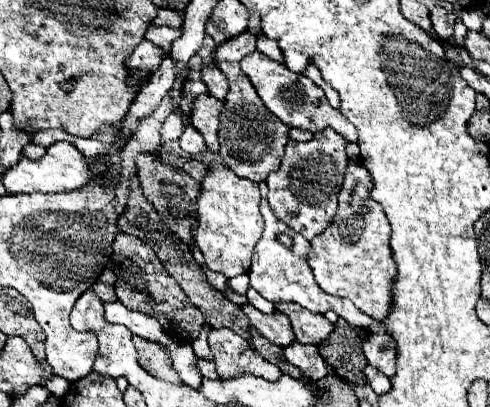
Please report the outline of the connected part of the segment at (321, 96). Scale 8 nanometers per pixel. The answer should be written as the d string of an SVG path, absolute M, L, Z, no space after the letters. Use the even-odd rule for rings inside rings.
M251 52L249 56L245 56L241 60L241 70L251 80L259 98L265 102L265 106L281 120L285 122L289 128L299 128L299 130L309 130L309 132L319 132L317 128L327 128L331 126L335 132L339 132L347 142L357 142L358 133L353 124L349 120L345 120L345 116L341 116L339 110L331 108L325 92L303 74L295 74L289 72L281 62L276 62L261 54L261 52Z

